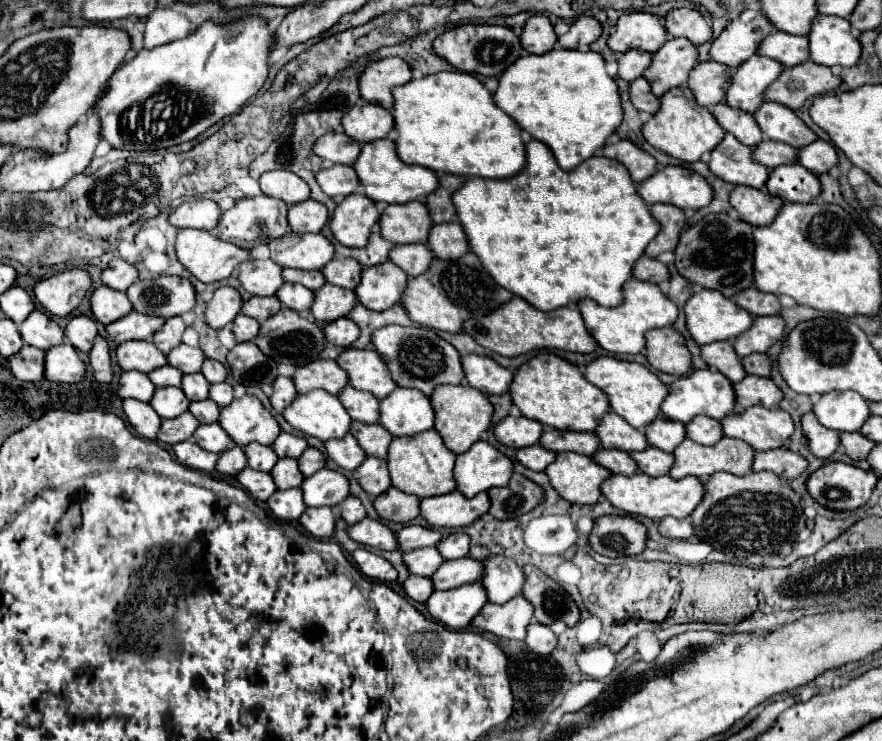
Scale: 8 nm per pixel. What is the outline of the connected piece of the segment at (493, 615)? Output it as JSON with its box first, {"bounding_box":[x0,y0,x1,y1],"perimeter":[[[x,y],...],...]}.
{"bounding_box":[473,596,533,640],"perimeter":[[[515,596],[505,604],[487,604],[473,620],[479,630],[491,632],[499,638],[525,640],[527,624],[533,620],[533,604],[525,596]]]}

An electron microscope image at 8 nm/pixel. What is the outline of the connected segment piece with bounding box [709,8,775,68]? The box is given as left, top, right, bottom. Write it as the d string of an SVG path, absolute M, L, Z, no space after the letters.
M747 8L741 12L711 46L711 60L737 68L747 58L757 54L759 44L769 36L775 26L763 16L759 8Z

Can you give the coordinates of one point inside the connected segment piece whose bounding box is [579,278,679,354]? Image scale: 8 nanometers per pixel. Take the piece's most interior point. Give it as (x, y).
(621, 329)

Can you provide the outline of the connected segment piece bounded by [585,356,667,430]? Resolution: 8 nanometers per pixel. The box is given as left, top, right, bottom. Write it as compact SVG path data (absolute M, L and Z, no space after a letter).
M601 356L593 360L587 370L585 378L591 380L591 384L599 386L603 392L609 396L611 408L623 416L633 428L643 430L651 420L655 420L661 414L661 404L667 398L667 386L653 374L649 368L637 362L627 362L627 360L617 360L613 356Z

